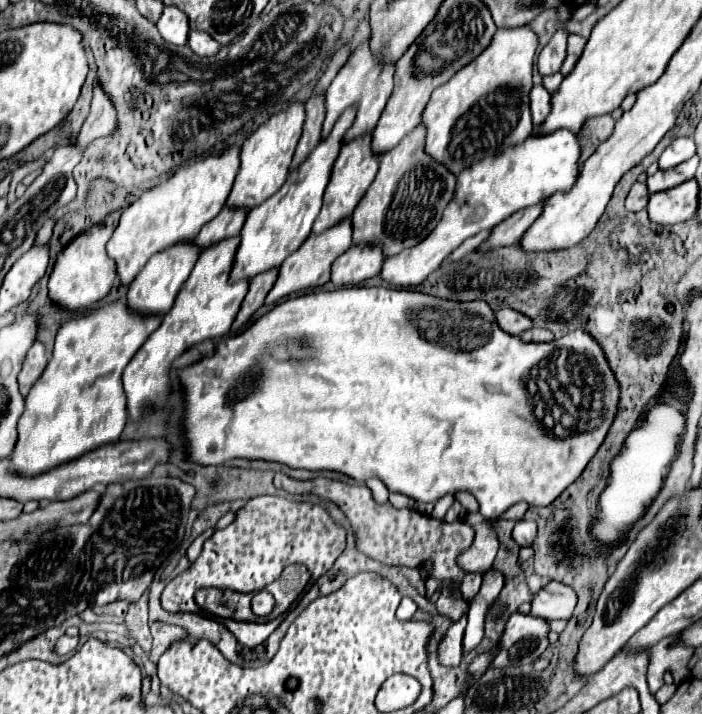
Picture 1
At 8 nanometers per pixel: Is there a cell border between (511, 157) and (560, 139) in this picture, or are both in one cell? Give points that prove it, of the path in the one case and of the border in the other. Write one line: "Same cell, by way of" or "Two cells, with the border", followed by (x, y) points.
Same cell, by way of (535, 155)

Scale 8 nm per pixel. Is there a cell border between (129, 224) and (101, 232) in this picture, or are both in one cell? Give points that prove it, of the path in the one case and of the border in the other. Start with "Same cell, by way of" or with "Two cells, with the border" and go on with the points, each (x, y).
Two cells, with the border (118, 280), (115, 261), (112, 258), (109, 258), (109, 256), (107, 256), (106, 245), (107, 242), (111, 239), (113, 232), (117, 229), (123, 210)

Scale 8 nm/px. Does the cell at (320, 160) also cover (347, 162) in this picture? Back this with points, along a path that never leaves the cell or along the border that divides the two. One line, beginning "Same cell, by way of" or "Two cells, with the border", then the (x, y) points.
Two cells, with the border (312, 231), (313, 224), (323, 205), (324, 193), (329, 185), (333, 166), (337, 161), (341, 146), (345, 142)

